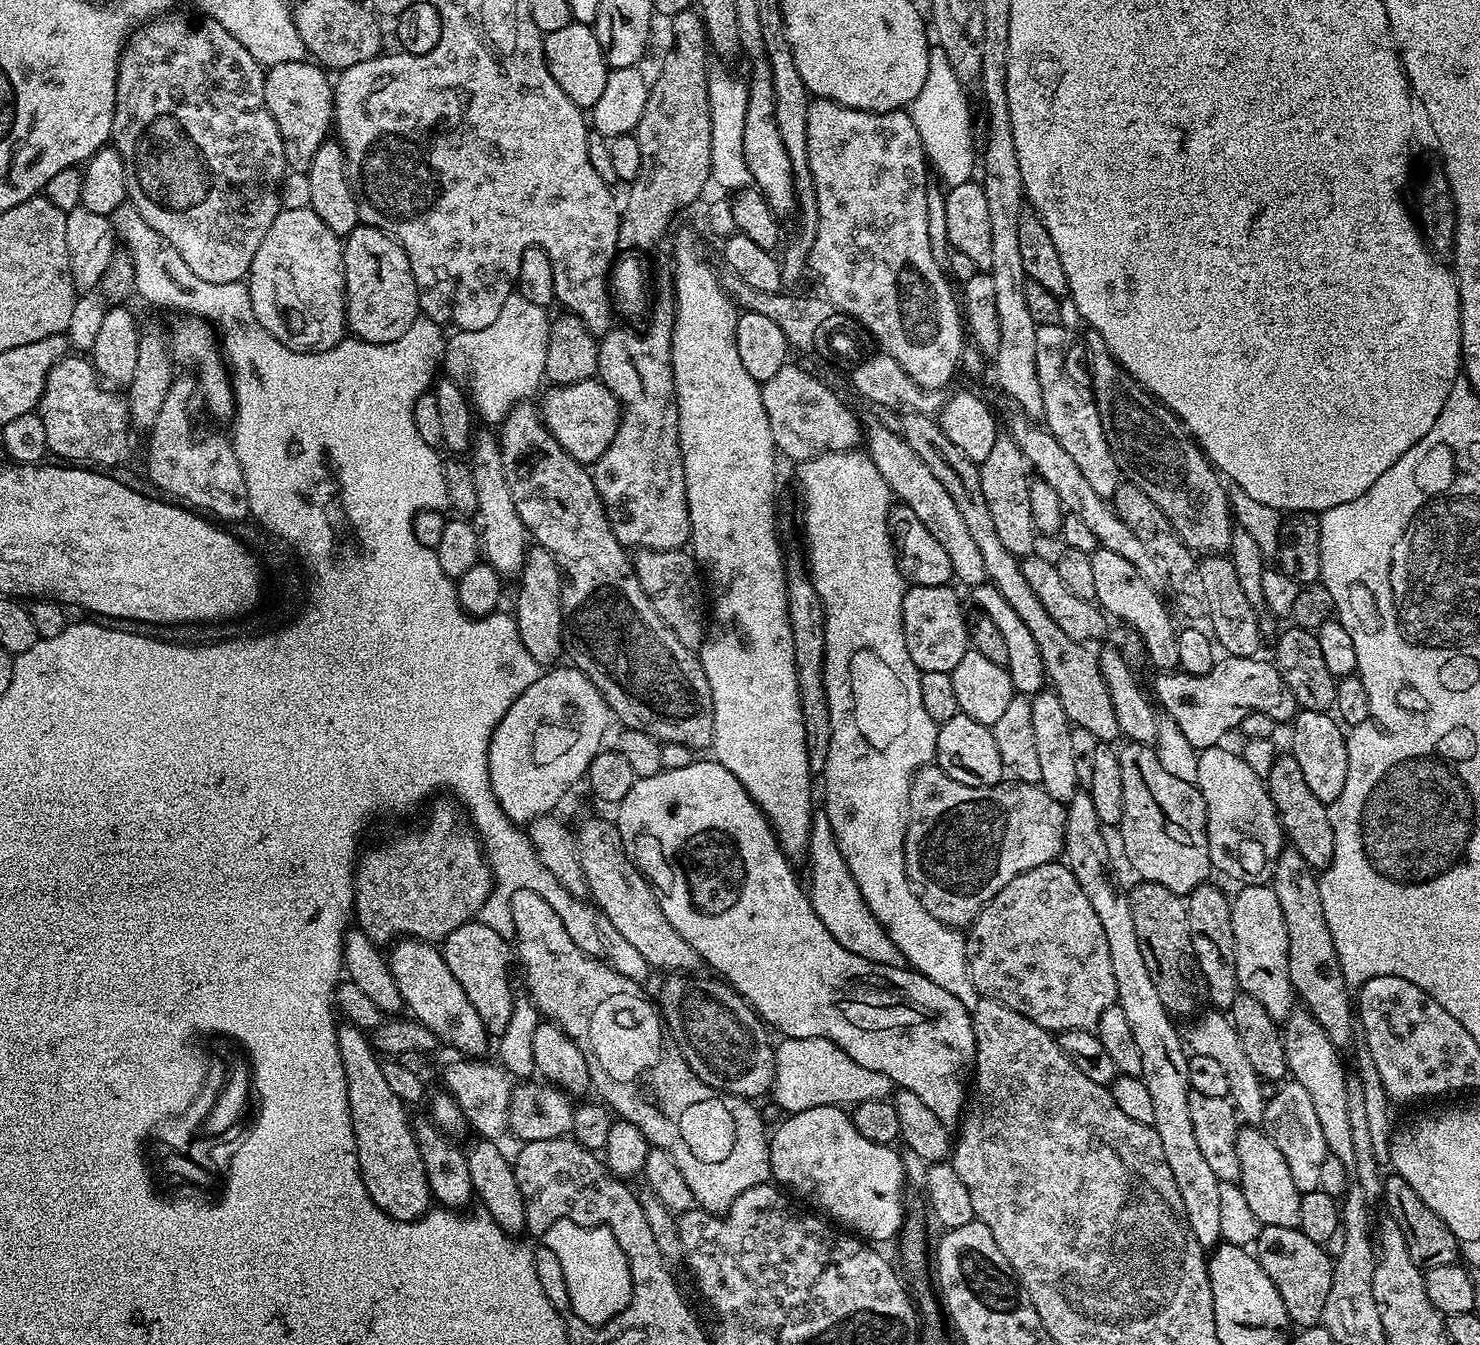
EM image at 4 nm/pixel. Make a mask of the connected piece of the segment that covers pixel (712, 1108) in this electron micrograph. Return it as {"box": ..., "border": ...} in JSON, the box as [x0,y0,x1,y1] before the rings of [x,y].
{"box":[510,890,772,1214],"border":[[[514,890],[514,894],[510,898],[510,907],[516,931],[514,952],[518,957],[518,964],[524,967],[524,980],[528,983],[527,995],[536,1005],[539,1015],[561,1028],[574,1042],[574,1046],[578,1046],[578,1050],[582,1050],[582,1058],[586,1058],[586,1066],[592,1079],[592,1088],[600,1095],[597,1097],[607,1104],[619,1119],[638,1126],[638,1130],[642,1130],[642,1134],[648,1139],[651,1147],[666,1150],[666,1154],[670,1154],[670,1158],[674,1158],[674,1166],[678,1166],[678,1170],[682,1170],[682,1178],[686,1178],[686,1186],[690,1186],[693,1201],[713,1214],[724,1214],[734,1202],[734,1198],[738,1198],[738,1194],[746,1194],[746,1190],[750,1190],[754,1186],[769,1183],[772,1174],[768,1153],[770,1136],[757,1105],[742,1096],[725,1096],[717,1092],[715,1088],[706,1086],[706,1082],[702,1082],[702,1078],[698,1078],[698,1074],[694,1074],[694,1070],[690,1070],[690,1066],[686,1062],[686,1058],[682,1058],[678,1046],[666,1042],[666,1025],[659,1007],[653,1001],[651,1004],[644,997],[645,989],[620,974],[618,970],[614,970],[609,964],[605,964],[603,960],[597,960],[595,956],[587,956],[578,946],[574,946],[574,938],[570,938],[570,934],[566,934],[566,926],[562,922],[562,918],[558,918],[558,914],[554,914],[550,902],[546,902],[538,894],[534,894],[534,890]]]}

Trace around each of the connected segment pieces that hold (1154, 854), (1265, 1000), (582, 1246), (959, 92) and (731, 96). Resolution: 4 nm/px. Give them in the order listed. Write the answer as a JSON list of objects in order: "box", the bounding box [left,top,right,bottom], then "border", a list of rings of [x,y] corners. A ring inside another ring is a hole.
[{"box":[1119,743,1213,897],"border":[[[1125,743],[1119,749],[1122,766],[1120,844],[1128,864],[1140,880],[1158,882],[1174,894],[1187,897],[1213,871],[1208,845],[1208,815],[1200,789],[1174,778],[1158,762],[1151,744]]]},{"box":[1231,884,1294,1022],"border":[[[1250,884],[1239,889],[1240,893],[1231,901],[1232,908],[1232,928],[1233,940],[1236,947],[1237,960],[1237,982],[1240,992],[1249,992],[1254,998],[1258,998],[1258,1002],[1262,1002],[1262,1006],[1266,1006],[1266,1010],[1270,1014],[1270,1018],[1274,1018],[1277,1022],[1287,1020],[1289,1012],[1293,1011],[1294,993],[1292,991],[1292,983],[1288,977],[1288,935],[1286,934],[1286,922],[1282,918],[1282,906],[1278,906],[1278,894],[1274,894],[1274,890],[1268,884]]]},{"box":[542,1221,632,1325],"border":[[[565,1221],[564,1226],[555,1226],[547,1230],[542,1237],[543,1245],[554,1254],[557,1266],[562,1268],[566,1286],[568,1286],[571,1315],[582,1318],[588,1325],[607,1324],[625,1309],[632,1297],[632,1275],[625,1252],[607,1225],[582,1227],[576,1222]]]},{"box":[910,46,978,188],"border":[[[939,46],[933,47],[928,53],[926,82],[922,82],[922,90],[912,99],[910,115],[914,126],[918,126],[931,171],[935,175],[937,172],[948,188],[962,186],[962,182],[973,179],[972,171],[978,168],[978,148],[972,145],[972,112],[964,92],[967,92],[966,86],[954,74],[946,51]]]},{"box":[707,62,751,190],"border":[[[714,62],[709,65],[707,72],[708,101],[711,108],[710,178],[722,188],[739,190],[751,183],[742,145],[749,92],[747,81],[741,77],[736,78],[727,68],[729,67],[725,63]]]}]

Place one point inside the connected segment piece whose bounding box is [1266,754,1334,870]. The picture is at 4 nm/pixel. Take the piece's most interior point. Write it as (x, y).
(1304, 817)

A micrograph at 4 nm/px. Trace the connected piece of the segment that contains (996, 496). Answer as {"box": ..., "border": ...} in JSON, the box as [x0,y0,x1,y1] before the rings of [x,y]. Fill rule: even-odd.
{"box":[979,434,1036,558],"border":[[[1010,434],[997,435],[990,455],[979,464],[983,497],[990,509],[998,538],[1017,558],[1033,553],[1036,531],[1030,514],[1030,465]]]}

